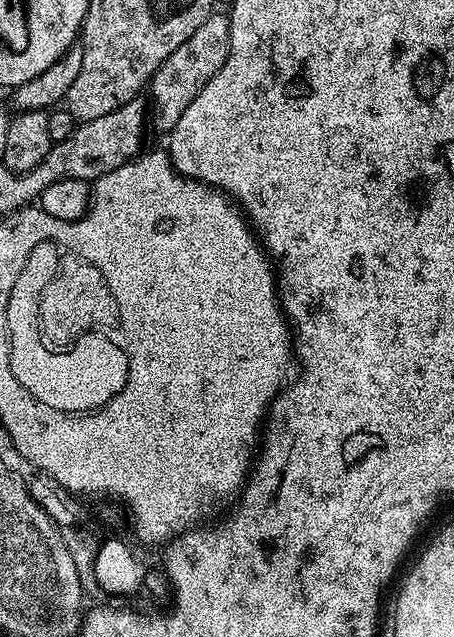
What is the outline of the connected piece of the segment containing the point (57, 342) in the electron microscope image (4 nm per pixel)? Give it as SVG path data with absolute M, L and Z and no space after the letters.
M68 258L64 262L64 268L62 268L62 274L58 276L58 280L48 288L46 296L44 296L44 304L42 304L42 338L44 338L44 344L48 348L60 348L64 346L66 342L70 342L78 332L82 332L84 328L104 320L106 322L106 328L110 328L110 324L120 324L116 328L116 334L120 334L122 338L128 337L127 324L122 319L122 306L118 306L117 295L114 294L114 286L112 286L112 294L108 294L108 290L104 288L104 278L106 278L106 270L102 270L102 266L94 268L92 266L92 284L94 286L100 286L100 296L92 296L90 290L86 294L86 290L82 290L82 264L86 262L80 262L80 258Z

